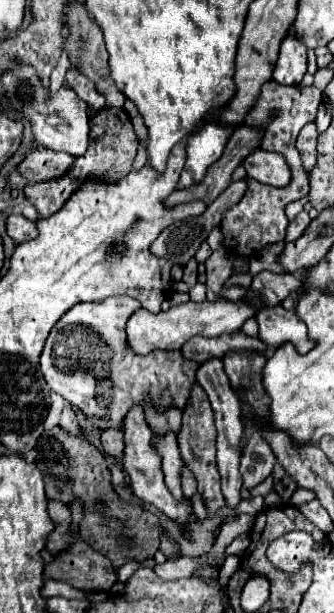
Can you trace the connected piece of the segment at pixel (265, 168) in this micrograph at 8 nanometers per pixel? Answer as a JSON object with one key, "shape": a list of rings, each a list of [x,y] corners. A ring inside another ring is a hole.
{"shape":[[[262,148],[254,150],[246,162],[242,162],[248,176],[270,186],[286,186],[290,182],[290,168],[280,154],[266,152]]]}

